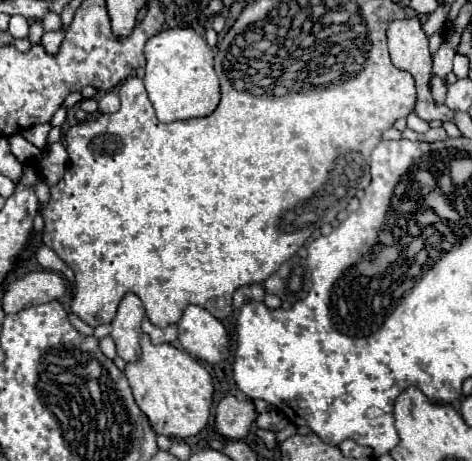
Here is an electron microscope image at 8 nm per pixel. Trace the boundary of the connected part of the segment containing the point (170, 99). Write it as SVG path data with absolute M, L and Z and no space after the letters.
M172 27L156 33L144 47L144 85L162 123L206 117L220 101L220 85L214 73L214 53L206 39L192 27Z

